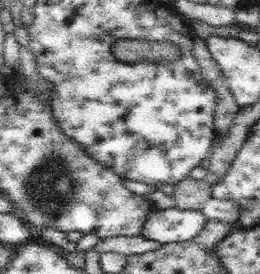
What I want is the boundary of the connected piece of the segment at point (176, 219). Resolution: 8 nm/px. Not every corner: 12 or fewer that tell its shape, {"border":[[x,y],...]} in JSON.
{"border":[[156,209],[145,234],[162,243],[194,240],[204,209]]}

